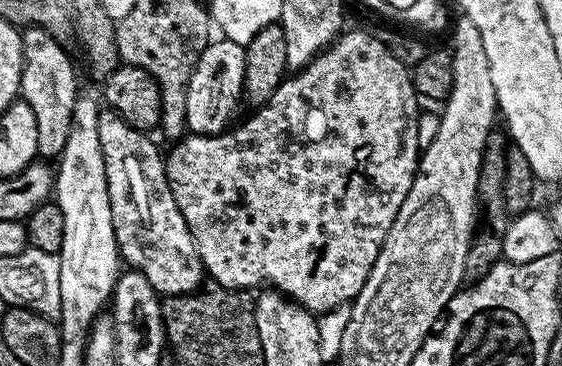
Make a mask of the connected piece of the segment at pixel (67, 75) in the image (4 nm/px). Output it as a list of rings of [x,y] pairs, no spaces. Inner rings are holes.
[[[35,26],[23,29],[20,37],[22,42],[22,74],[20,75],[20,96],[34,110],[34,122],[38,122],[38,153],[44,158],[59,157],[66,146],[66,138],[70,136],[72,125],[72,110],[76,104],[78,89],[76,89],[76,74],[72,70],[72,60],[57,37],[51,36],[44,28]]]

